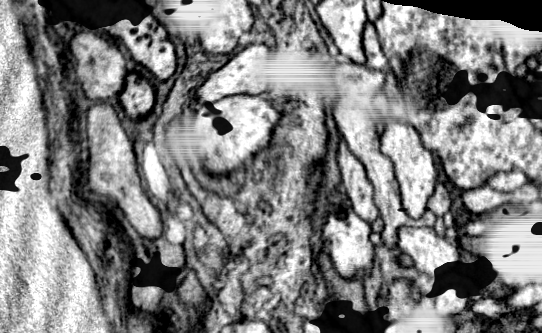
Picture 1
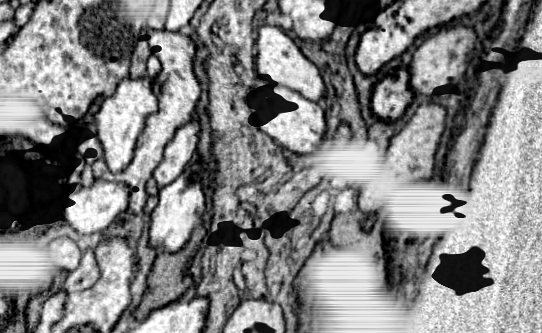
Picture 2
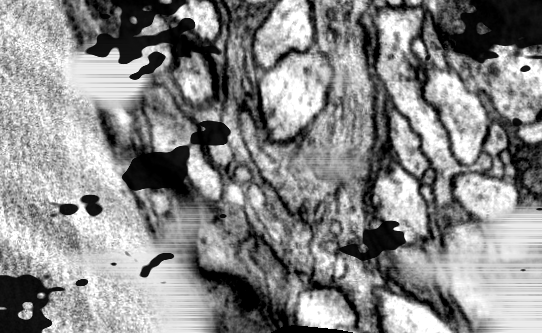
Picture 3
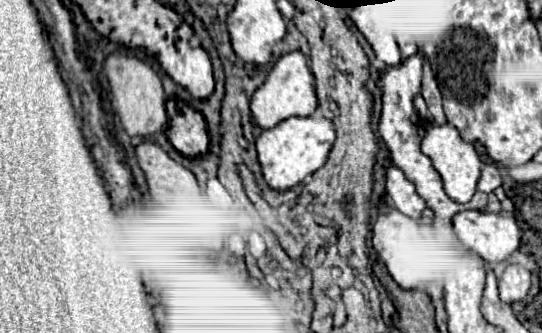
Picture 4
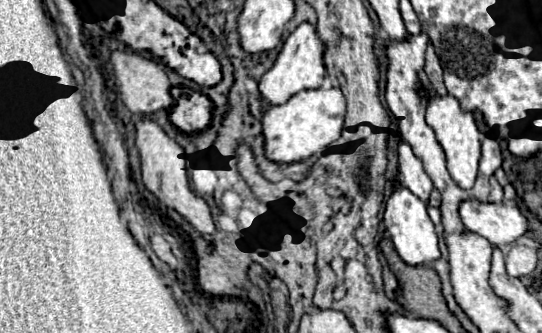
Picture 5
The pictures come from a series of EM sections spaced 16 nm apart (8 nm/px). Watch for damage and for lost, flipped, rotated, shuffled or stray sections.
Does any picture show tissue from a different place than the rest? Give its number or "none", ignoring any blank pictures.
none

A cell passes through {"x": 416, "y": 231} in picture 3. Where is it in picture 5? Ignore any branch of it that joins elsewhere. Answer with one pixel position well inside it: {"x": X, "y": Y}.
{"x": 413, "y": 233}

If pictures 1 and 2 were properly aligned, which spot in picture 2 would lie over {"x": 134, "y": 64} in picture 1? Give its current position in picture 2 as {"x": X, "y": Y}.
{"x": 403, "y": 57}

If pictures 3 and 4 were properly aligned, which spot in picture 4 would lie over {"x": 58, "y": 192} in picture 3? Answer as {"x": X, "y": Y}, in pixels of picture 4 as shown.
{"x": 49, "y": 252}

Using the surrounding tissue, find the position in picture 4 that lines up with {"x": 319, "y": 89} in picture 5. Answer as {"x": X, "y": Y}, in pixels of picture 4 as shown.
{"x": 311, "y": 117}

